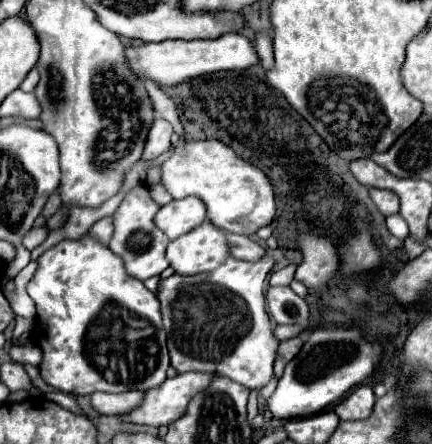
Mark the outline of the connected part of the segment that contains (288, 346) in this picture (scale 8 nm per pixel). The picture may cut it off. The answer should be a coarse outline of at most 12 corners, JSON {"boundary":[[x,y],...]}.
{"boundary":[[305,336],[279,344],[275,376],[283,374],[285,364],[297,356]]}

